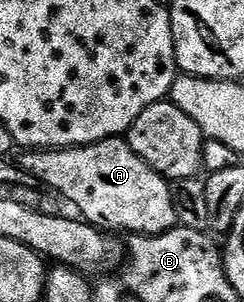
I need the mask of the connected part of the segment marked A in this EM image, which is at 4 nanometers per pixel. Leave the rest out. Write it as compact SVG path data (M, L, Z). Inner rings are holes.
M124 138L104 139L98 143L88 143L86 147L29 149L22 155L25 156L19 159L19 165L29 175L30 180L61 195L67 201L75 201L75 205L79 205L81 219L98 229L108 229L110 232L129 231L130 236L162 235L163 232L178 226L175 201L171 201L170 180L151 169L149 162L139 158Z

